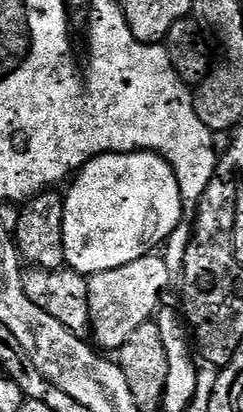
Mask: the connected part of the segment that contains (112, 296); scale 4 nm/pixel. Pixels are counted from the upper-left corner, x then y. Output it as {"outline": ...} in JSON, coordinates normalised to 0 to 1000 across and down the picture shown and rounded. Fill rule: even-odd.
{"outline":[[[613,617],[494,650],[366,667],[358,682],[383,833],[424,852],[486,854],[535,811],[654,750],[658,714],[700,684],[700,655],[658,624]]]}

